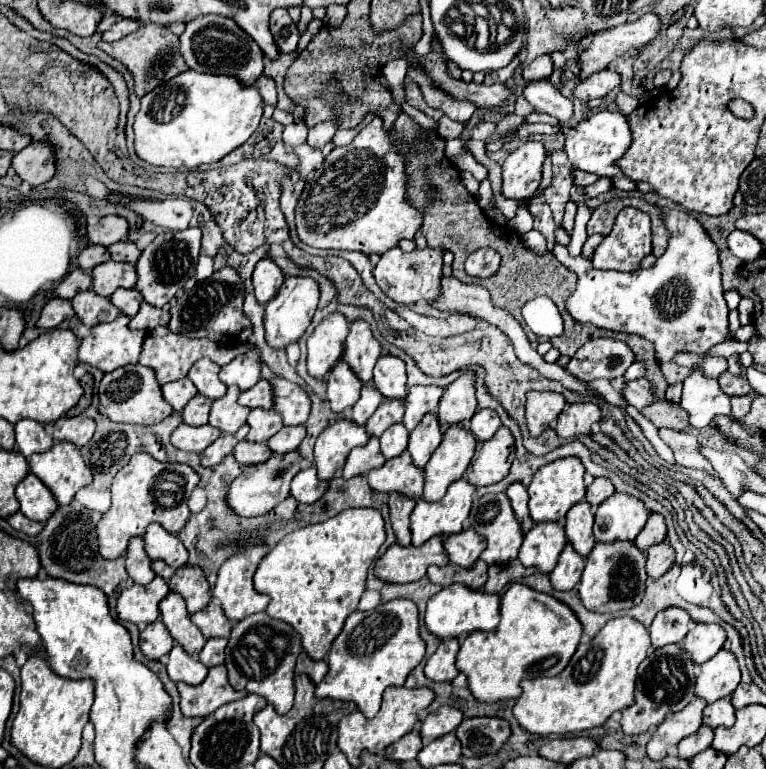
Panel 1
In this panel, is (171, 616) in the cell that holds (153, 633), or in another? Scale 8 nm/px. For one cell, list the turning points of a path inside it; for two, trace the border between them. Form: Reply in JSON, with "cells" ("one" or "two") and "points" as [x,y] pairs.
{"cells":"two","points":[[161,619],[164,623],[164,626],[166,626],[166,628],[170,631],[172,638],[175,640],[175,643]]}

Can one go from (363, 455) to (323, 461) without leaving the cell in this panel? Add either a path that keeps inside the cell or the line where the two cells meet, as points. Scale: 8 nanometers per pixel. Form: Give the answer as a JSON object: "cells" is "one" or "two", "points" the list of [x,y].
{"cells":"two","points":[[339,474],[342,471],[344,464],[346,463],[346,458],[348,457],[348,454],[350,454],[350,452],[354,448],[366,445],[371,437]]}

